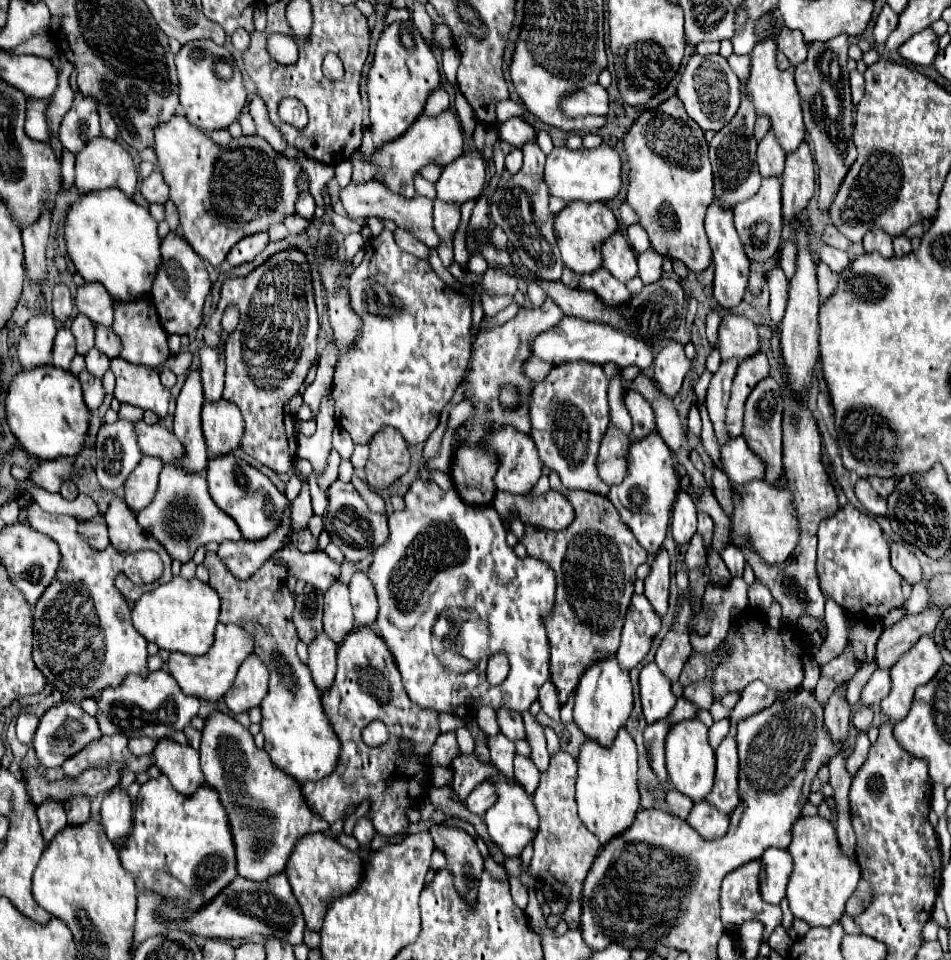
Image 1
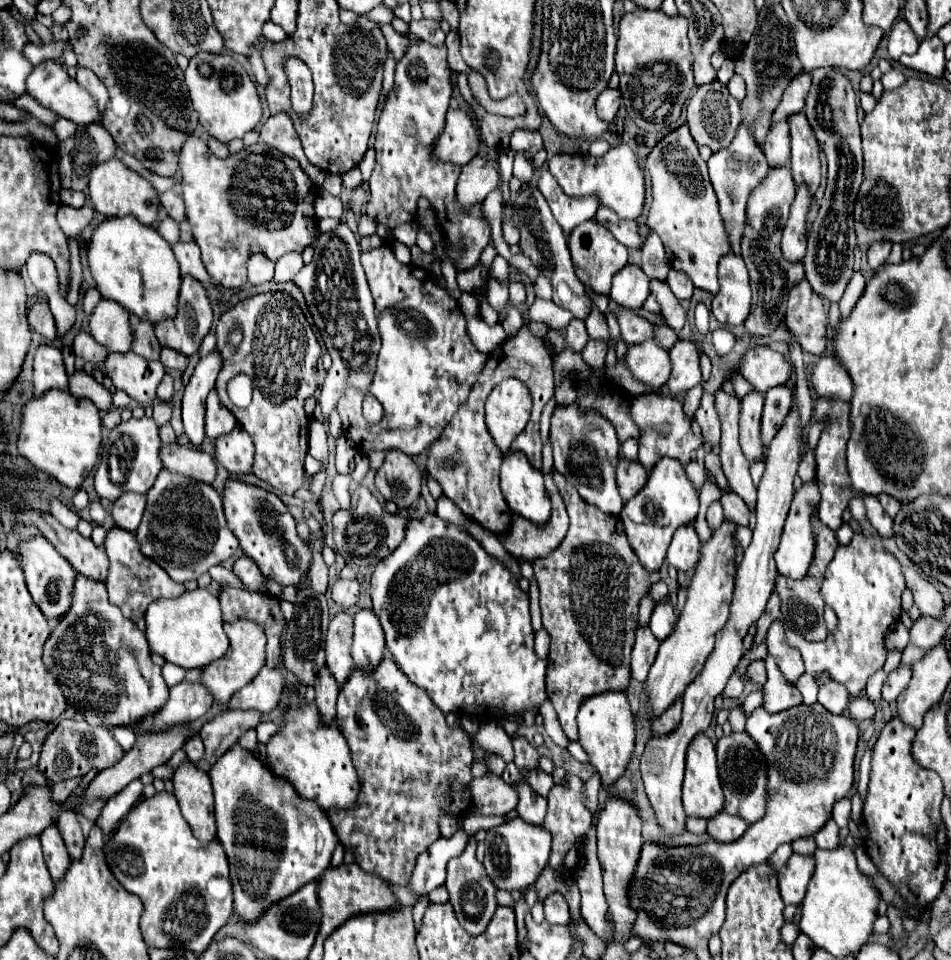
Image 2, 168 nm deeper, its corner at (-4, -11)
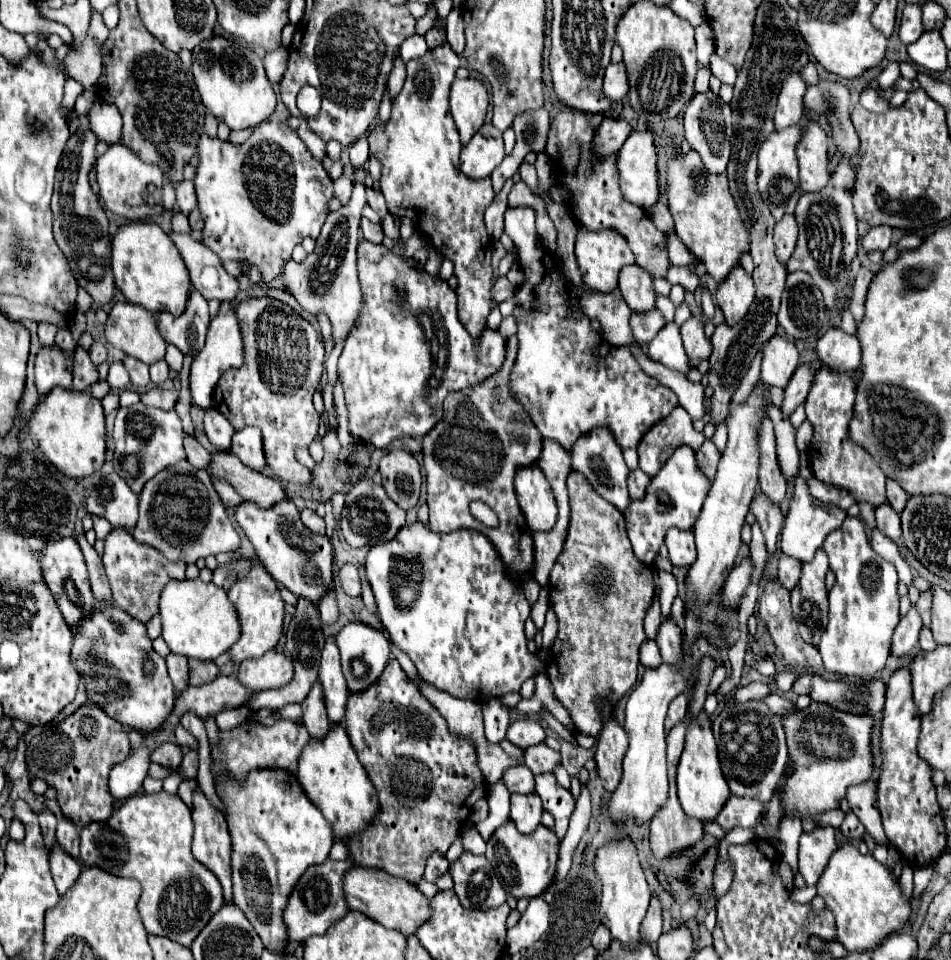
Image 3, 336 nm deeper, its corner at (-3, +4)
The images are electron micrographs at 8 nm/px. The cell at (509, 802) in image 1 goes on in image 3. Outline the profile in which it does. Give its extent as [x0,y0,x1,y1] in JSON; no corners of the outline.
[485,818,559,898]

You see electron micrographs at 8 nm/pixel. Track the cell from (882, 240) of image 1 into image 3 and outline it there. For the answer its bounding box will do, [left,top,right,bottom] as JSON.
[861,226,891,250]

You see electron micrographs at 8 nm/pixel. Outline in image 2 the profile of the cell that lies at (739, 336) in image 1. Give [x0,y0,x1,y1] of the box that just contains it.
[742,345,792,393]

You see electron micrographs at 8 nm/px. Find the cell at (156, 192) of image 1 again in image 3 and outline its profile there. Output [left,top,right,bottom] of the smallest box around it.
[177,180,197,214]

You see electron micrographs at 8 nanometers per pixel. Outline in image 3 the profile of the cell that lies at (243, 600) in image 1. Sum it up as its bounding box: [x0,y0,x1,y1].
[297,724,379,840]

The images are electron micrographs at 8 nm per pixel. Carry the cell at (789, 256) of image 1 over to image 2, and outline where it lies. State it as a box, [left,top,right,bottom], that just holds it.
[786,279,828,355]

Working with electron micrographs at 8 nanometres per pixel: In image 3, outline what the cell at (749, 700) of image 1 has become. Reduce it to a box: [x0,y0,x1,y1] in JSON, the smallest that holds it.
[791,674,885,714]

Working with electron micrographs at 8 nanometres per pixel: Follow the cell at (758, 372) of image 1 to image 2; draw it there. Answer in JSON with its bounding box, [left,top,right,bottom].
[740,391,764,463]

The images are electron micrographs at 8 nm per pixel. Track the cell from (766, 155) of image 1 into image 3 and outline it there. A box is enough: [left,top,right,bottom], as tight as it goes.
[775,74,807,130]

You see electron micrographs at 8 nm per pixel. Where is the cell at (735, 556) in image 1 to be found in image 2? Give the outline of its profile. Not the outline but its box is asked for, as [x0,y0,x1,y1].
[788,533,906,706]

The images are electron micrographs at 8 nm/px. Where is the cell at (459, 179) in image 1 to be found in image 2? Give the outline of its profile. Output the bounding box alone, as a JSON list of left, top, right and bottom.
[456,155,500,207]

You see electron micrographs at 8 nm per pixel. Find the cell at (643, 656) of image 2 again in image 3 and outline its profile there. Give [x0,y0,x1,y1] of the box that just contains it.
[639,638,663,666]

